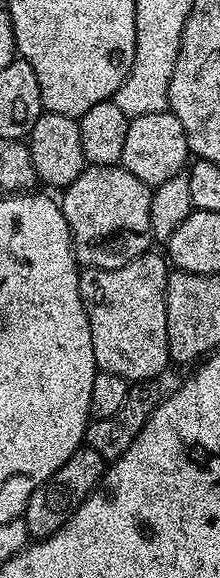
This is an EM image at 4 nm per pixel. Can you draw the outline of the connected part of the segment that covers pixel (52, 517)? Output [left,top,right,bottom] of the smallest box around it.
[22,445,106,540]

